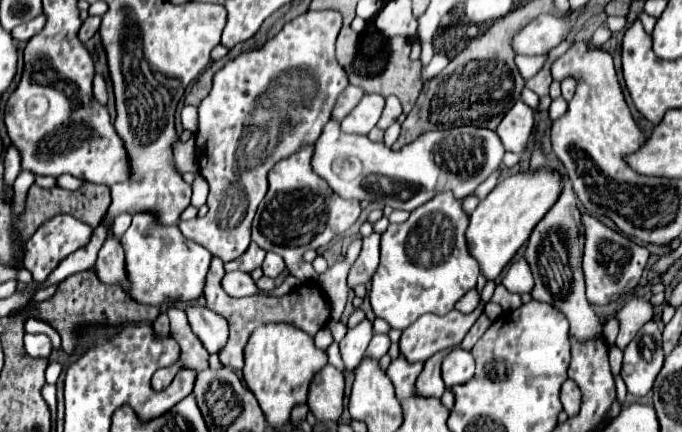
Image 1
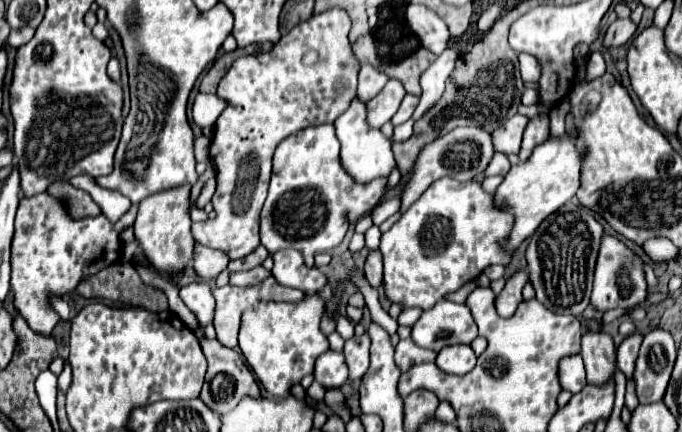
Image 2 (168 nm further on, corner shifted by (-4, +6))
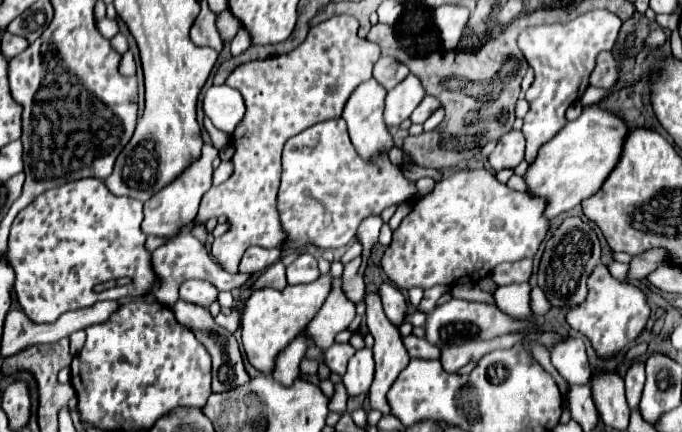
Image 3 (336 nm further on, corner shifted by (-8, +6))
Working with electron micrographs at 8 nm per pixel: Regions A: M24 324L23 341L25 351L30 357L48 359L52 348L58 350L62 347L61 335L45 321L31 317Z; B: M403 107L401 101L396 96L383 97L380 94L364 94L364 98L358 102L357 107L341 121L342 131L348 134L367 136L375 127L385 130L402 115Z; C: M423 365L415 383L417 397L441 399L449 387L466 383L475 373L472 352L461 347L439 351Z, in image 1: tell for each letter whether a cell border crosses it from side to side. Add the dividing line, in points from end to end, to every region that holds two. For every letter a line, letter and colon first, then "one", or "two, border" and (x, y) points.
A: two, border (25, 333), (43, 332), (49, 337), (53, 347)
B: two, border (385, 97), (382, 111), (377, 125)
C: two, border (451, 350), (441, 359), (440, 363), (441, 379), (447, 389)

